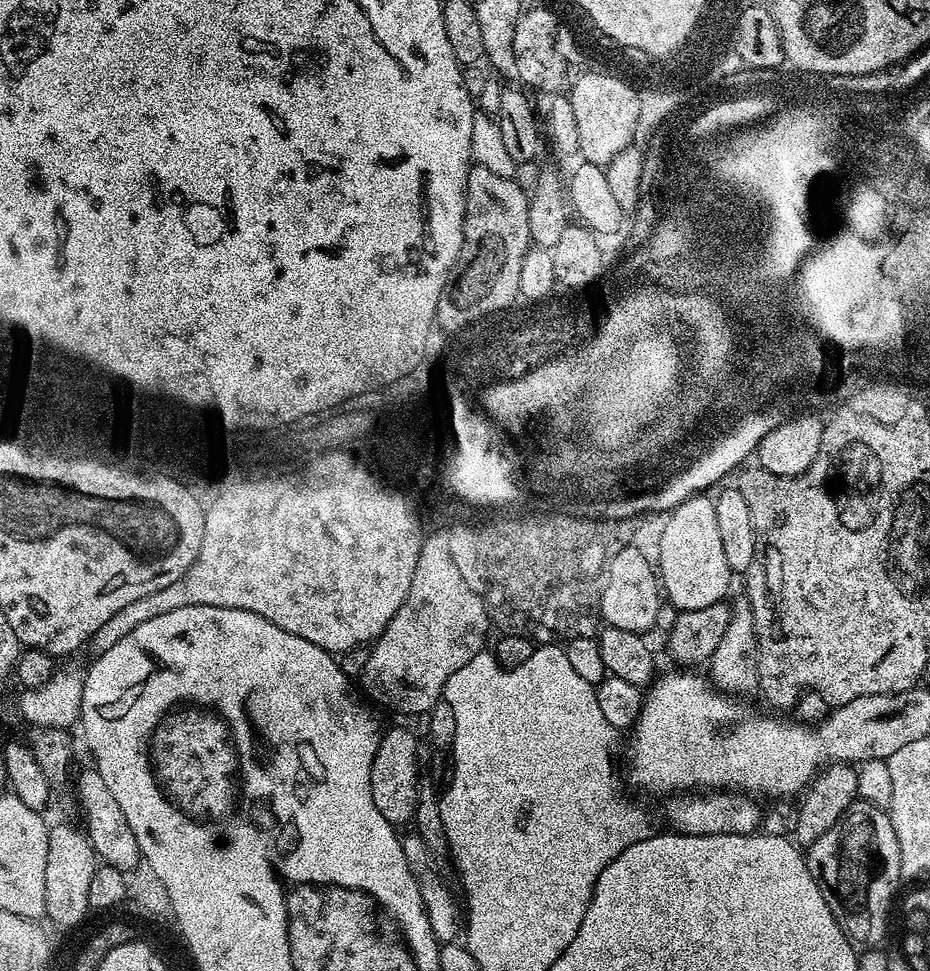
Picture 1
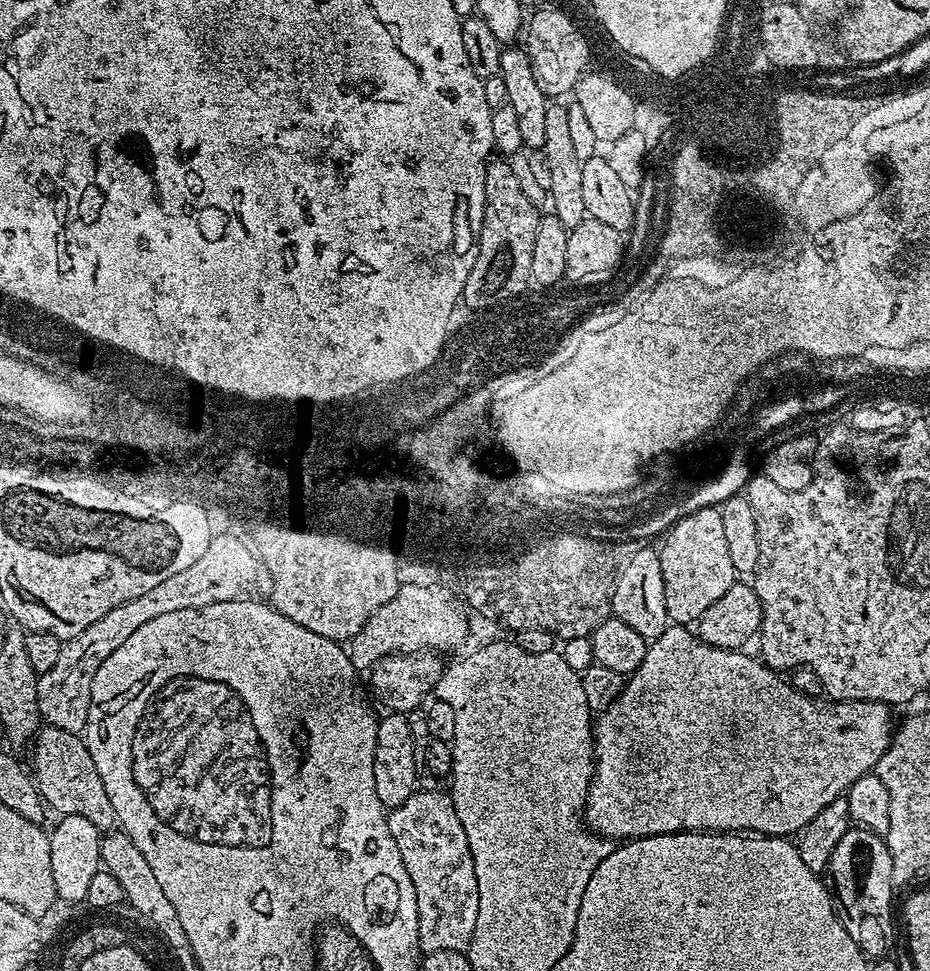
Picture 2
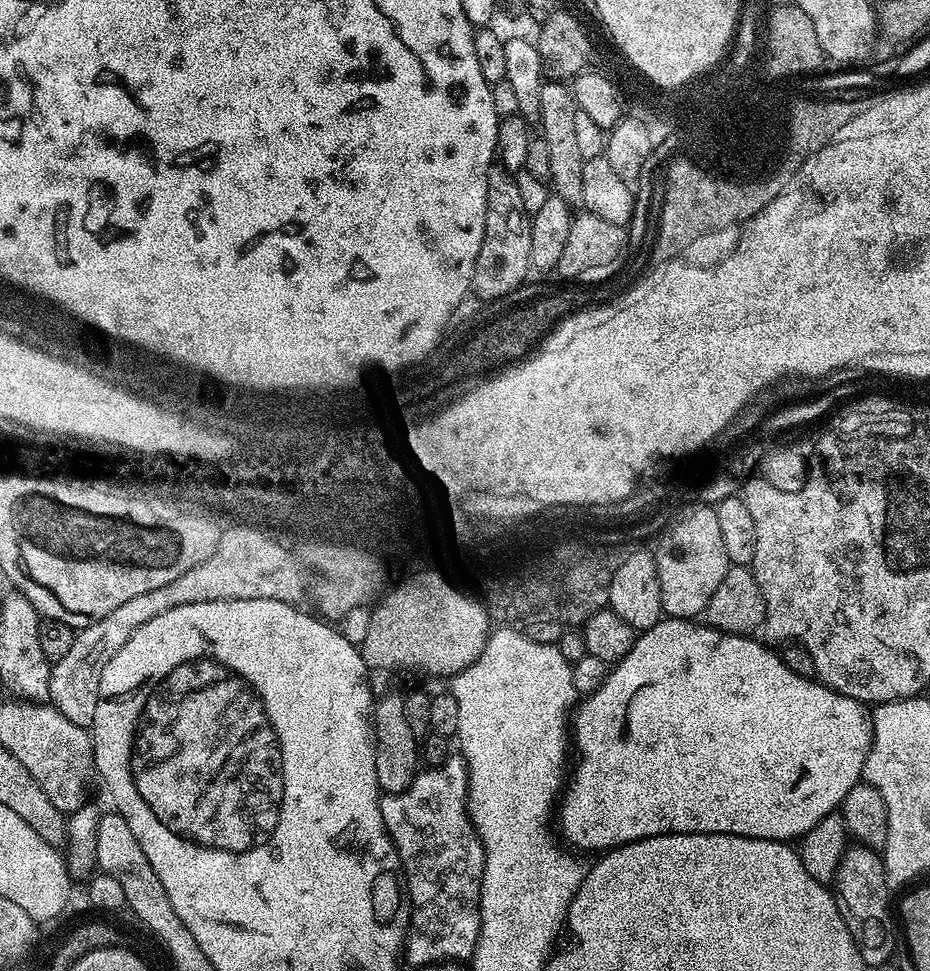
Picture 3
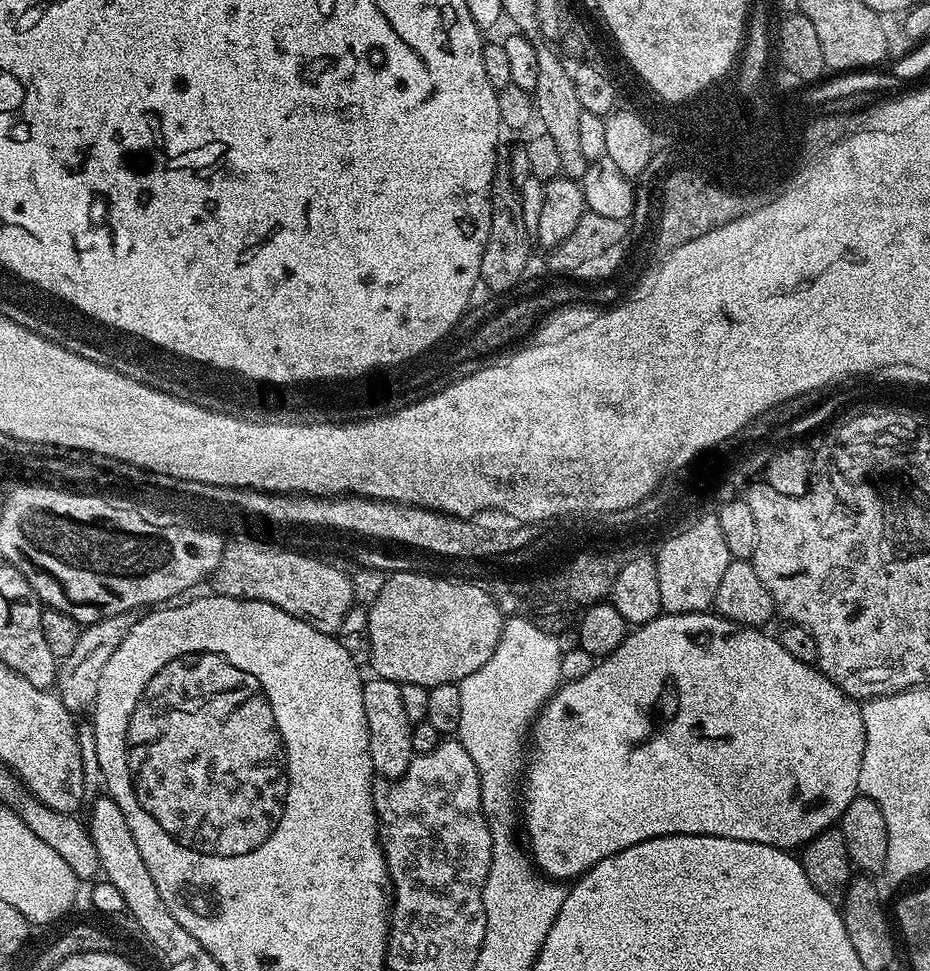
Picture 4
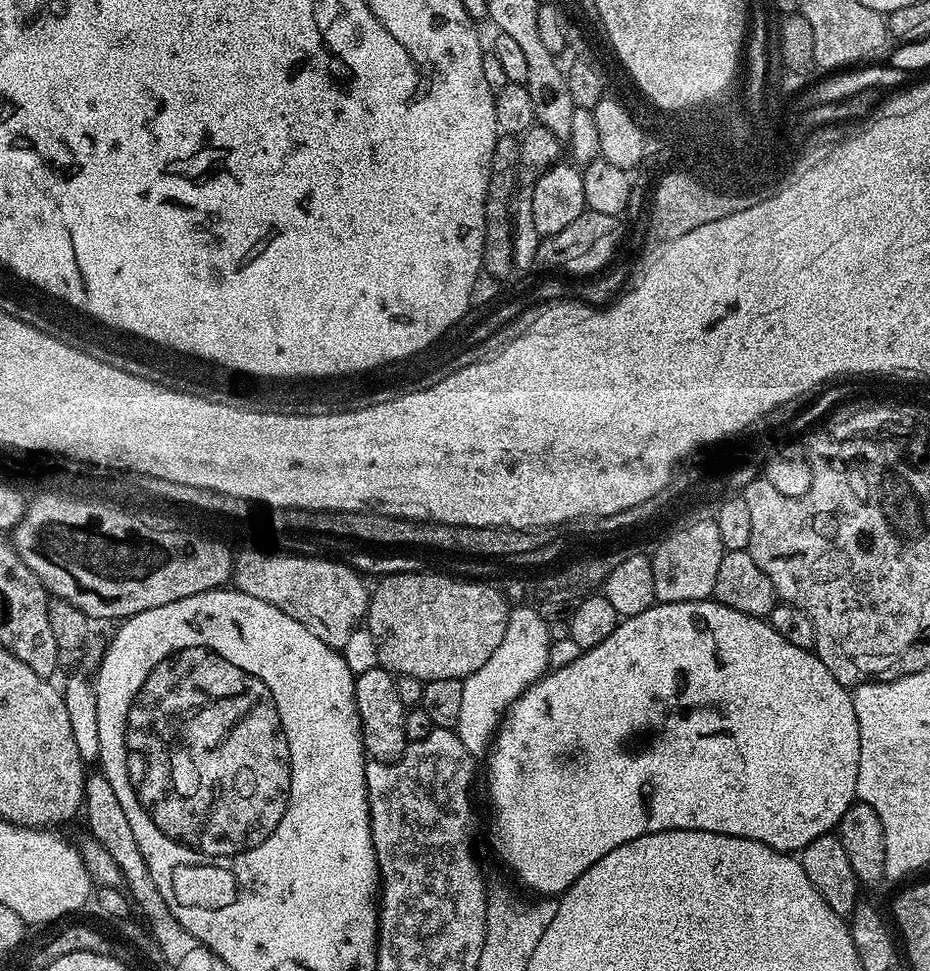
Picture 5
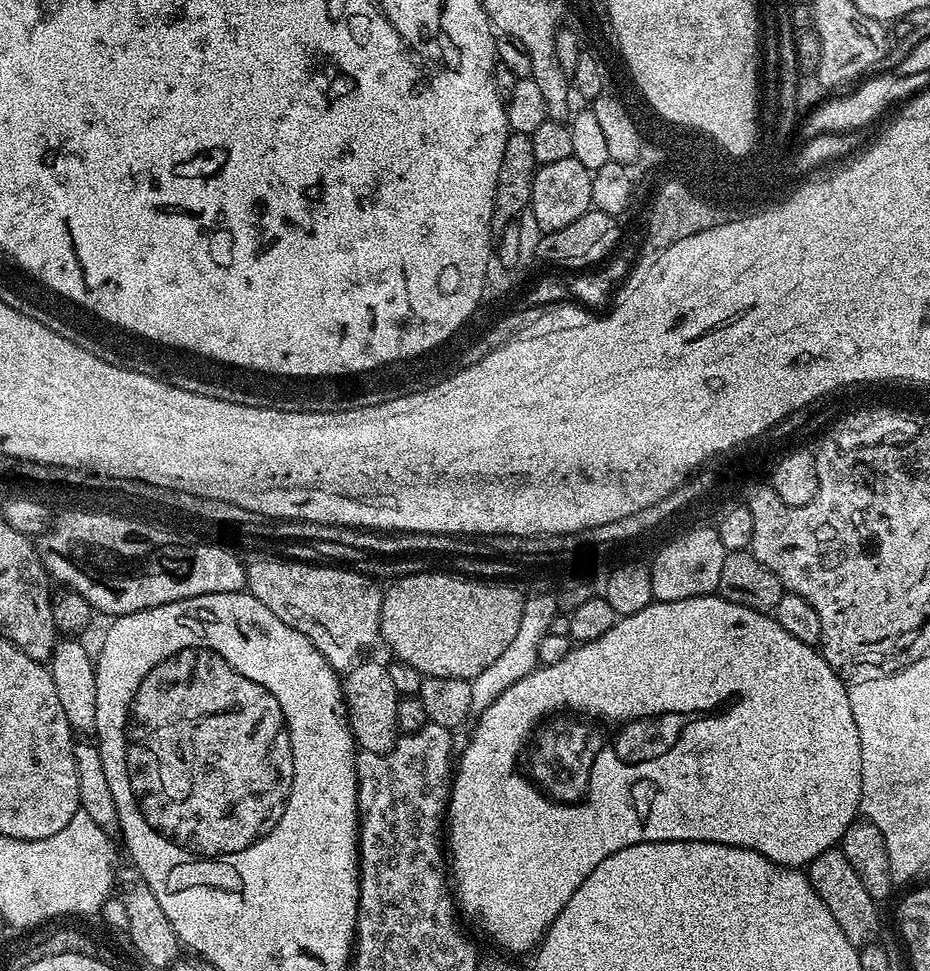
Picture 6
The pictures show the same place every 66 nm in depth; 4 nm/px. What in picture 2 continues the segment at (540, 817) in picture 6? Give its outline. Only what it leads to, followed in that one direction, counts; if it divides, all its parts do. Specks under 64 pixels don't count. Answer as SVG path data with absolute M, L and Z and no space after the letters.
M669 626L665 628L664 633L651 641L644 649L644 657L636 668L636 671L627 677L628 685L624 689L615 693L614 699L595 717L594 720L594 767L592 770L592 781L588 787L588 797L584 803L584 823L591 828L593 832L605 837L611 838L616 842L627 842L633 838L641 836L657 836L658 834L666 834L667 832L695 832L697 830L715 830L717 832L744 834L752 833L761 836L782 836L785 838L791 837L793 834L802 831L809 821L816 816L816 813L821 811L825 804L838 795L841 795L847 788L854 783L856 779L863 776L865 772L870 772L875 769L876 763L885 750L888 749L888 743L892 740L894 731L894 720L892 724L892 716L889 705L880 704L876 700L834 700L831 698L823 698L824 700L815 700L812 696L807 696L804 692L795 692L786 681L783 680L781 673L777 669L767 667L763 659L757 658L755 655L747 656L747 651L733 650L731 648L720 648L715 642L709 644L695 644L692 641L692 636L684 628L675 628Z

